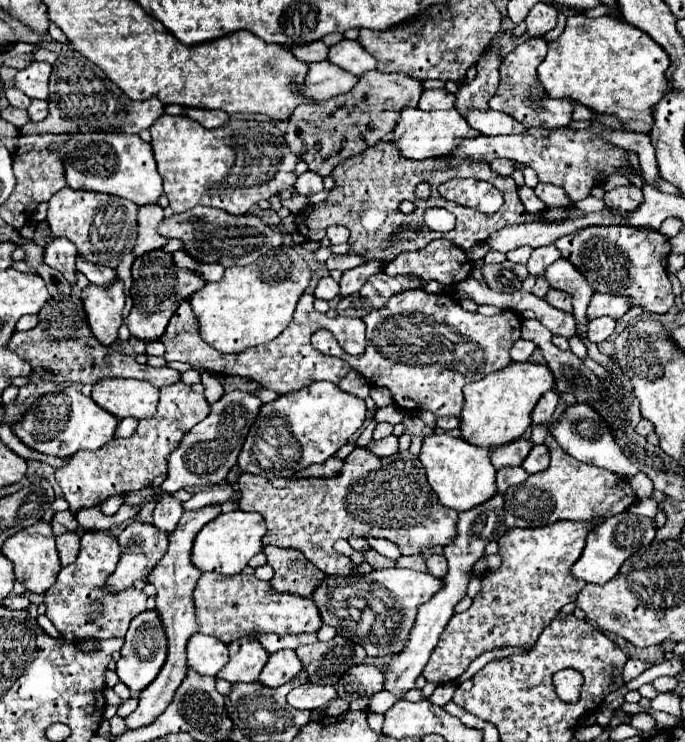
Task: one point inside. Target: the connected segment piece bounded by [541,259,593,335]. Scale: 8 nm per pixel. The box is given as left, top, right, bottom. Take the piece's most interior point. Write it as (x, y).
(560, 275)

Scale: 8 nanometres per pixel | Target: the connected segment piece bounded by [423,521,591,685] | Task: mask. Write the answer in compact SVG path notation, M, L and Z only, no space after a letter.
M557 521L535 529L507 529L497 541L501 555L499 569L487 569L481 577L481 591L473 597L473 605L449 619L423 669L423 677L441 685L455 681L485 651L503 647L533 649L541 631L553 621L559 609L575 601L587 585L571 575L571 567L581 557L589 531L591 525L587 521Z

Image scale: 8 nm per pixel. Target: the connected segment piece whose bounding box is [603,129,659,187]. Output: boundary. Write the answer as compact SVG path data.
M607 129L607 131L603 131L603 137L609 141L609 145L613 145L613 147L617 145L617 149L635 151L639 155L641 169L645 173L645 183L649 183L649 185L655 187L655 179L659 177L659 169L655 165L655 149L651 145L649 135Z

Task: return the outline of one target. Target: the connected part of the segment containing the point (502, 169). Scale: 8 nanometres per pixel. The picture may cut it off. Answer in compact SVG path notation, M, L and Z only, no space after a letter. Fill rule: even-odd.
M497 159L497 161L491 161L491 169L503 177L511 177L515 171L515 163L509 159Z

